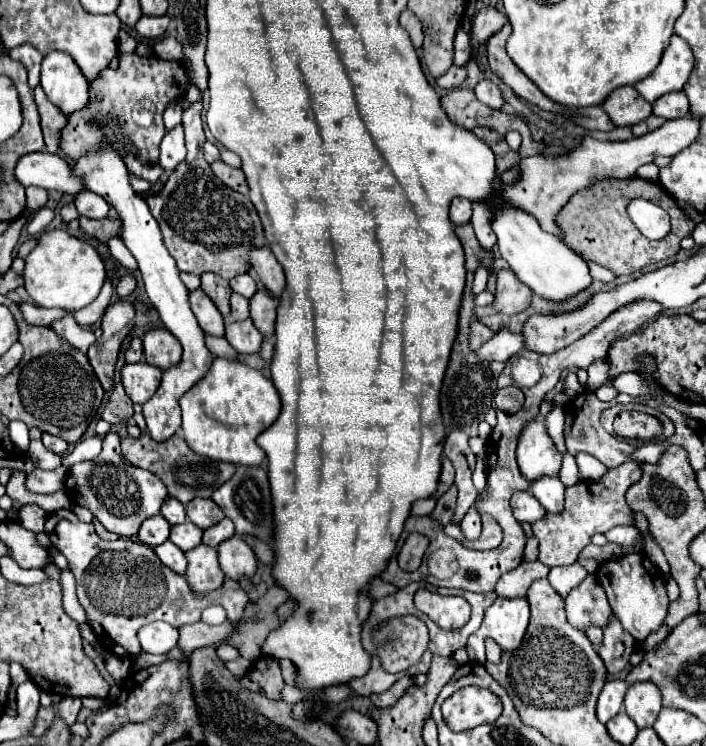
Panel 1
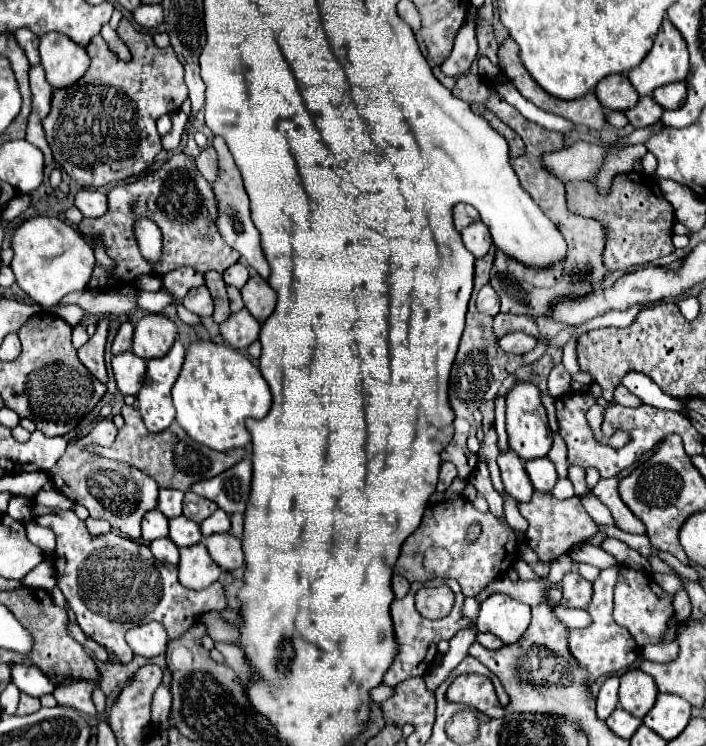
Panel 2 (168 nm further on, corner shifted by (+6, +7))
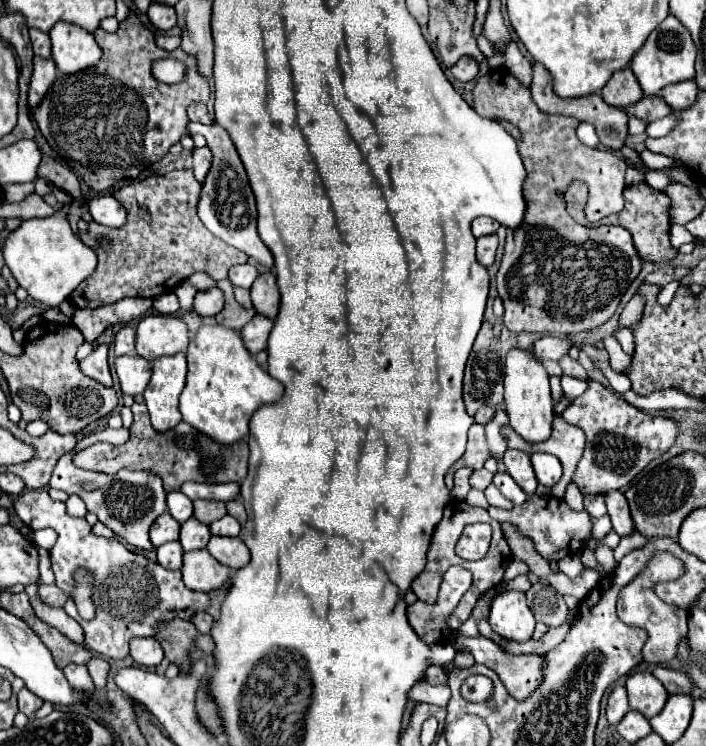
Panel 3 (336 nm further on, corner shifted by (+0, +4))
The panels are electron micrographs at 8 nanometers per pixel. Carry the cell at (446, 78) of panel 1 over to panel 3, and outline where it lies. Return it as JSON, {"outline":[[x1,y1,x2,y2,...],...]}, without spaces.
{"outline":[[464,57,464,59,460,59,452,69,452,75,458,79,458,81,472,81,472,79,476,79,476,75,478,75,478,63,472,59,472,57]]}

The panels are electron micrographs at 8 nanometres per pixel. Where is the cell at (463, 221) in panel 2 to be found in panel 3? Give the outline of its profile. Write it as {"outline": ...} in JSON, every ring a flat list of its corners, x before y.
{"outline":[[476,217,472,221,472,233,474,237,482,237,482,235,490,235,490,233,496,233,500,227,500,223,496,223,494,219,490,217]]}

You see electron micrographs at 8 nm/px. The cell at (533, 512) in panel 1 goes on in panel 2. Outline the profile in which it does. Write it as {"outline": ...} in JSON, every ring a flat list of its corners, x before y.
{"outline":[[506,450,498,454,498,466,502,472,502,482,506,492,516,500,516,502,526,502,530,500,534,488,530,484,530,478,524,470,524,462,518,458,514,450]]}

